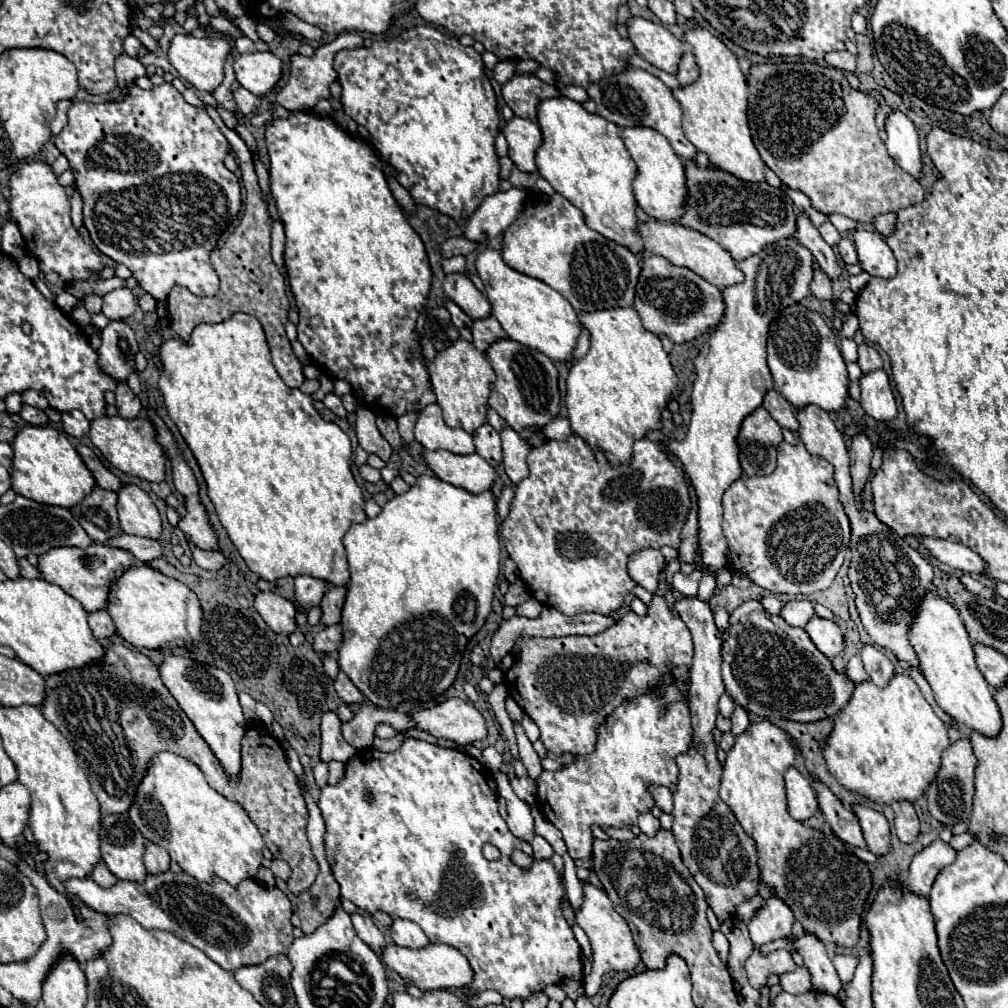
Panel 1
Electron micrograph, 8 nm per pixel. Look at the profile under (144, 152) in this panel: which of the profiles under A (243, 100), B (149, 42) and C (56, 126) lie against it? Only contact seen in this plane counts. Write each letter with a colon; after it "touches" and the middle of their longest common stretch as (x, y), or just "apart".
A: apart
B: apart
C: touches (66, 121)

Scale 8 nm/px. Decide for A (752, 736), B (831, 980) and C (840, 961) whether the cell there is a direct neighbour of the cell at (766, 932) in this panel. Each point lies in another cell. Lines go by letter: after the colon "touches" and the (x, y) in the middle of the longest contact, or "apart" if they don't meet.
A: touches (788, 906)
B: touches (775, 940)
C: apart

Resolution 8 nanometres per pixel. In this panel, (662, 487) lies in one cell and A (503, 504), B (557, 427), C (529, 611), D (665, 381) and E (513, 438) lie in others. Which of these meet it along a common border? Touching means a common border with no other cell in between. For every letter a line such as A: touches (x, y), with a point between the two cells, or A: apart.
A: touches (510, 504)
B: touches (559, 439)
C: touches (537, 600)
D: touches (604, 452)
E: touches (527, 467)

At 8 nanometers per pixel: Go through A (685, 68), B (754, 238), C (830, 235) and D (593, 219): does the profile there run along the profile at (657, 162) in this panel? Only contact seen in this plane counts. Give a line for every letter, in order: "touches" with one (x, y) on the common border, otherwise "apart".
A: apart
B: touches (685, 189)
C: apart
D: touches (634, 164)

